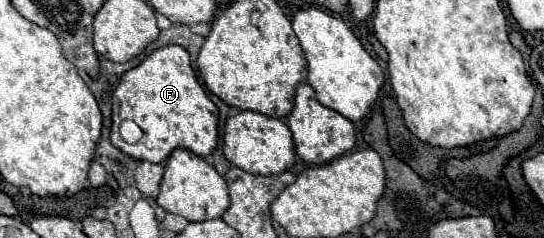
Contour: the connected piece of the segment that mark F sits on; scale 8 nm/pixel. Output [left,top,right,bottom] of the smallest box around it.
[111,48,219,164]

